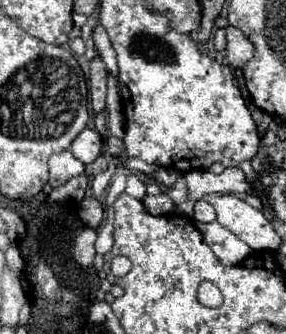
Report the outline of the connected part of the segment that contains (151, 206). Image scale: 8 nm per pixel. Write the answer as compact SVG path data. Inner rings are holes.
M165 193L145 195L143 197L143 207L151 215L169 215L169 213L175 211L175 203Z

